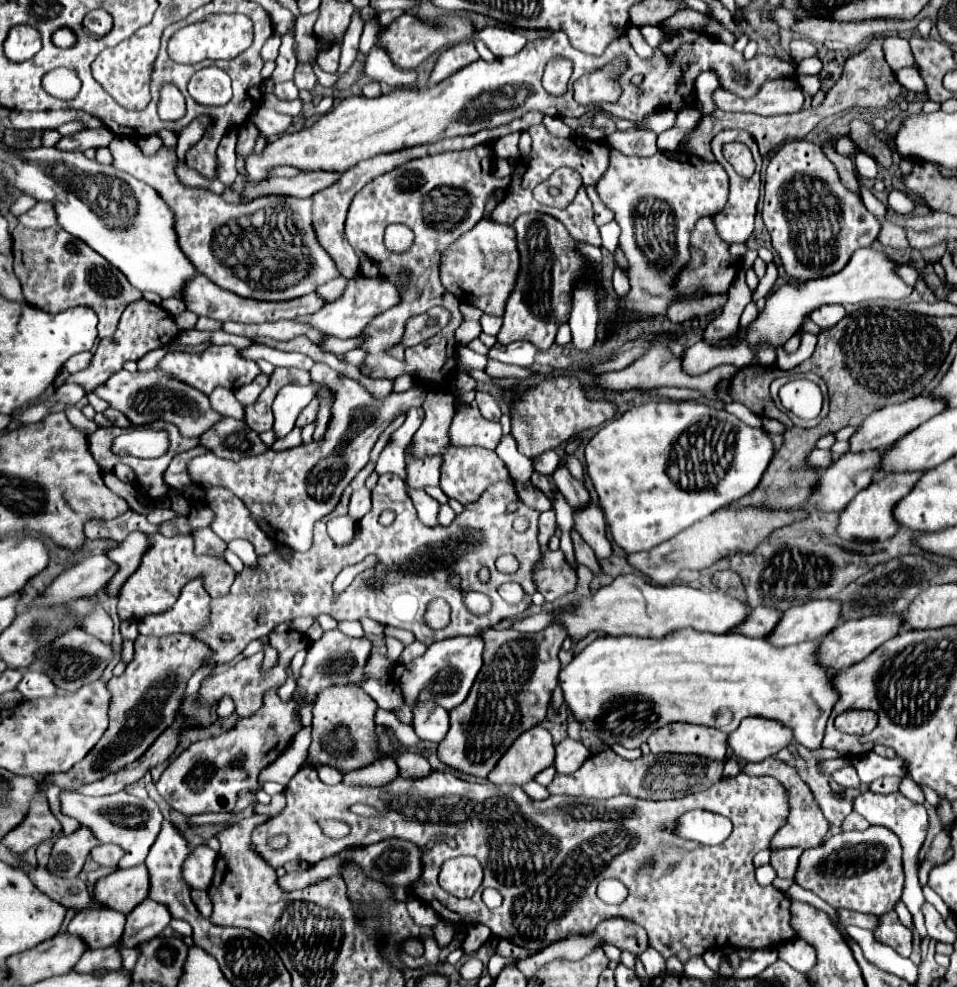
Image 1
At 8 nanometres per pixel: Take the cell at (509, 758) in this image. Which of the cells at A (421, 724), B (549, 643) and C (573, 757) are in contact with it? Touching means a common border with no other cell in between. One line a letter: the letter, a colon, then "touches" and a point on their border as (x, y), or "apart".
A: apart
B: touches (510, 746)
C: touches (554, 754)

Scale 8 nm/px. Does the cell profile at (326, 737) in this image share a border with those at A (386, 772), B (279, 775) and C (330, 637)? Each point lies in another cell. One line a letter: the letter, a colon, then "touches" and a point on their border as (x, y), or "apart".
A: touches (365, 765)
B: touches (311, 732)
C: touches (325, 687)

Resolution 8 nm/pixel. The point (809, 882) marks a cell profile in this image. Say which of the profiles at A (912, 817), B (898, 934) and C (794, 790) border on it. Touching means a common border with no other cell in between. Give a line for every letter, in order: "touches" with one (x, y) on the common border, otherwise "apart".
A: touches (900, 849)
B: touches (885, 912)
C: touches (814, 847)

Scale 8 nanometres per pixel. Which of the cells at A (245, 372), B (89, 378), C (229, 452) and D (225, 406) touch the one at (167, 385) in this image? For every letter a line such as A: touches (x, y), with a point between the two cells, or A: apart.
A: touches (181, 382)
B: touches (107, 379)
C: touches (211, 426)
D: touches (214, 407)

